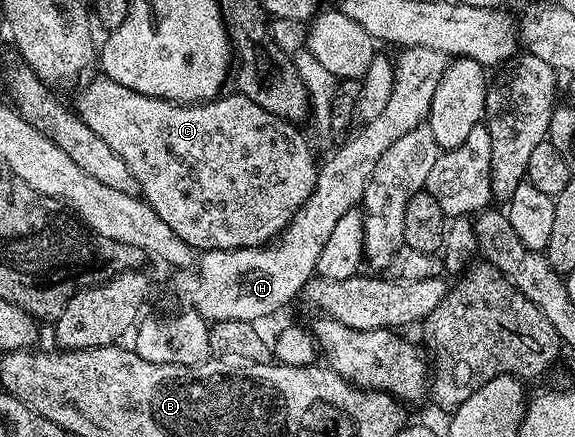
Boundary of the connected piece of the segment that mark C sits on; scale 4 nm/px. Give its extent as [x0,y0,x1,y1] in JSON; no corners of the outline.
[74,76,318,252]

